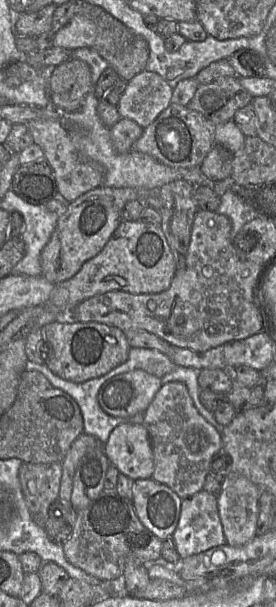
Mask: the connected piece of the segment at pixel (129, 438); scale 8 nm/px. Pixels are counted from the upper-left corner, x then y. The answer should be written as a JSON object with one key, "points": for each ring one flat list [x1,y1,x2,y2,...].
{"points":[[124,423,111,432,103,451,110,464,132,480,150,479,154,458,147,429,143,424]]}

